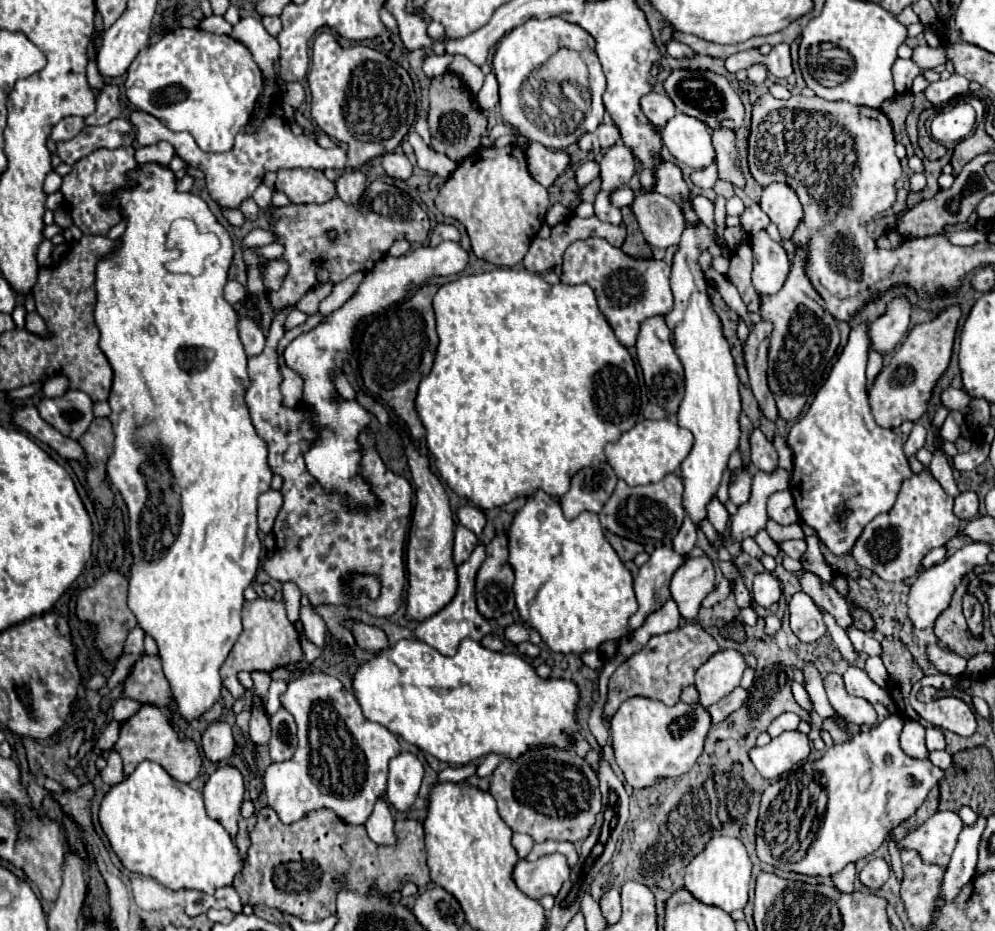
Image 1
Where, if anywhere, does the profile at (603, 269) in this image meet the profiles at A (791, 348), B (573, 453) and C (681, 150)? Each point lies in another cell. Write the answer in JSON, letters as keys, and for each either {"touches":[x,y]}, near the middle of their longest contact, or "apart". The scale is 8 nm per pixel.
{"A":"apart","B":{"touches":[599,309]},"C":"apart"}

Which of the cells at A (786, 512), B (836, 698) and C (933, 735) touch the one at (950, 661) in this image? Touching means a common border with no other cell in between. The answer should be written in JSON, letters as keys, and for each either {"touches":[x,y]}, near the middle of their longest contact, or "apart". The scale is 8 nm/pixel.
{"A":"apart","B":"apart","C":"apart"}

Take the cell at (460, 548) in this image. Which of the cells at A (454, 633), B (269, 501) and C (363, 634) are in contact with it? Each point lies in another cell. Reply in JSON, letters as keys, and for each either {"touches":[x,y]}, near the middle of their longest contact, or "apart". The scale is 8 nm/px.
{"A":{"touches":[470,554]},"B":"apart","C":"apart"}

